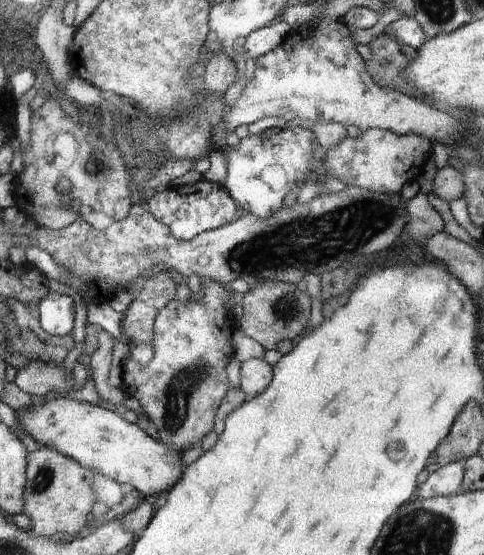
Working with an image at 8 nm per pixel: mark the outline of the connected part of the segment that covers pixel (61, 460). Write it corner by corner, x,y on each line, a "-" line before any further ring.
43,446
29,453
23,513
31,520
30,531
41,537
52,537
58,532
68,535
70,539
79,537
87,527
88,517
96,502
91,489
93,476
91,469
84,468
52,447

